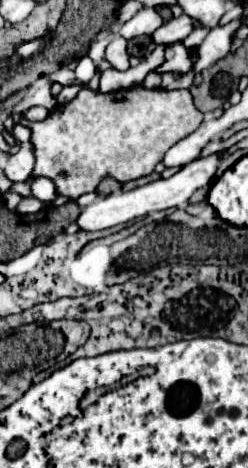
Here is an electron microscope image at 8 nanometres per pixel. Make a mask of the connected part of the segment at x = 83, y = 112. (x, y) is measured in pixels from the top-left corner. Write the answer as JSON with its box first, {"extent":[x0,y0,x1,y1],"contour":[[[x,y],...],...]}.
{"extent":[22,87,202,199],"contour":[[[88,87],[80,89],[80,93],[64,105],[56,105],[48,117],[40,123],[30,123],[22,119],[24,125],[32,131],[32,143],[36,153],[36,167],[32,177],[44,175],[50,177],[56,183],[56,189],[60,195],[66,195],[70,199],[80,197],[82,193],[96,191],[102,177],[110,175],[118,179],[120,183],[134,181],[142,175],[150,175],[156,167],[156,163],[162,161],[164,153],[180,139],[188,137],[192,131],[198,129],[202,123],[202,113],[194,107],[192,95],[188,89],[120,89],[112,93],[100,93],[92,91]]]}

